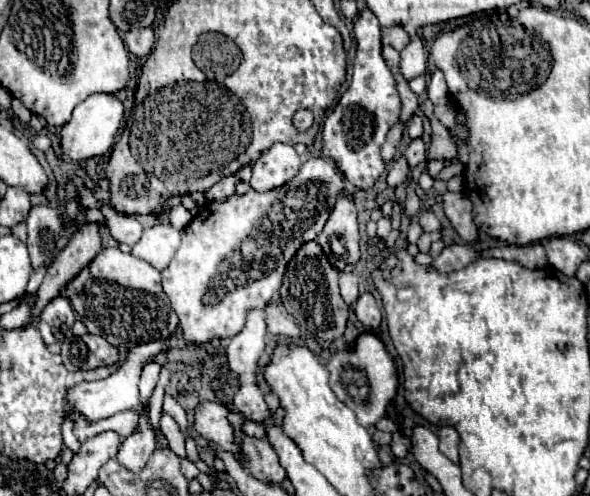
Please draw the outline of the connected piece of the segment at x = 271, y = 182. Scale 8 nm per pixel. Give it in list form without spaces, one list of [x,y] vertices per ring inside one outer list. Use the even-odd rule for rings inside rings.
[[[273,144],[265,152],[261,152],[259,160],[253,164],[251,188],[259,192],[267,192],[283,186],[291,180],[301,166],[301,158],[289,144]]]

